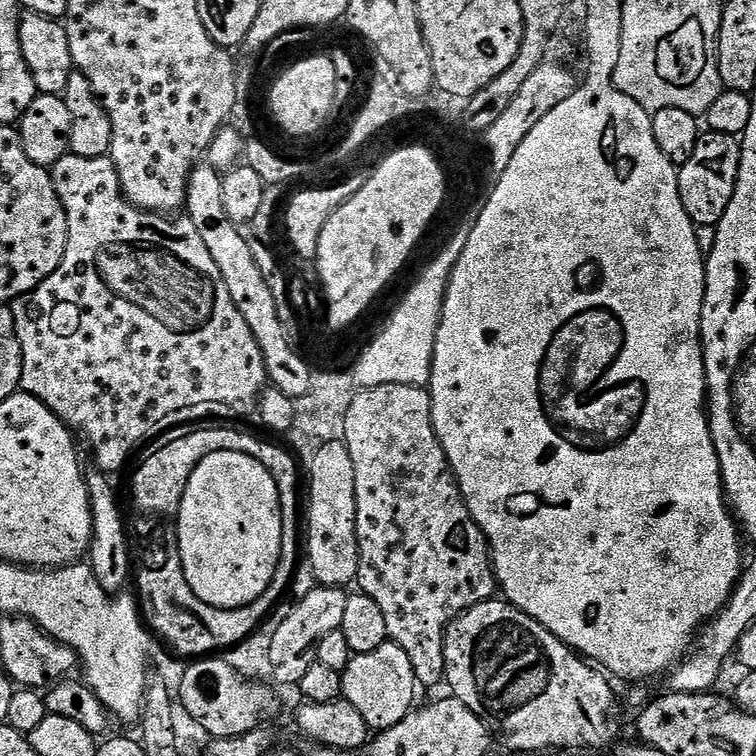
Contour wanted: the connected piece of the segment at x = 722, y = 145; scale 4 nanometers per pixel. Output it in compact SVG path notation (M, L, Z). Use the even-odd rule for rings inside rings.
M705 131L698 146L694 146L694 154L690 154L690 162L678 168L682 206L686 206L686 214L690 214L693 224L701 229L719 224L722 214L726 214L726 206L730 206L730 198L734 198L739 169L740 140L730 134Z

